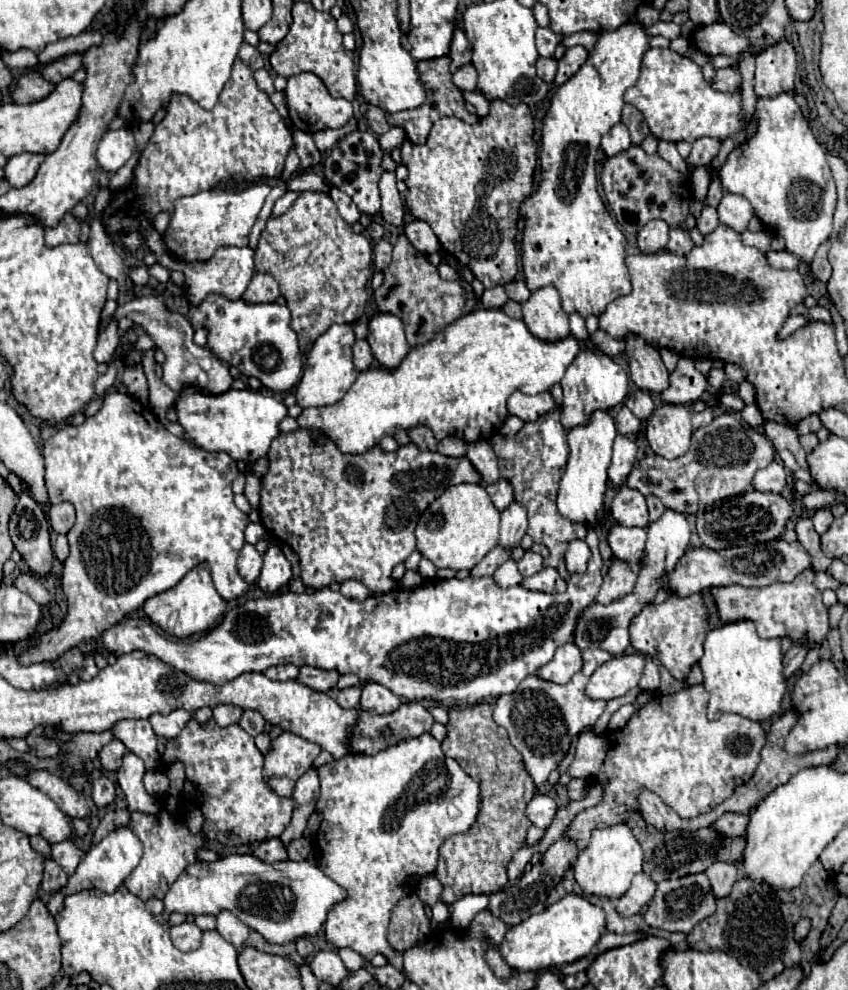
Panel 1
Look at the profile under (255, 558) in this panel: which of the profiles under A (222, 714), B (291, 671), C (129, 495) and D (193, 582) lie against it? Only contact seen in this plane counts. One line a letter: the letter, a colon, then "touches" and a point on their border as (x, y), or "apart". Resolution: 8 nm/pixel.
A: apart
B: apart
C: touches (238, 570)
D: apart

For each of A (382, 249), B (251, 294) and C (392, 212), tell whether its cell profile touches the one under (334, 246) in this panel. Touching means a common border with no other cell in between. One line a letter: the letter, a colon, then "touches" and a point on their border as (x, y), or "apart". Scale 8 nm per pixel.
A: touches (372, 255)
B: touches (272, 277)
C: apart

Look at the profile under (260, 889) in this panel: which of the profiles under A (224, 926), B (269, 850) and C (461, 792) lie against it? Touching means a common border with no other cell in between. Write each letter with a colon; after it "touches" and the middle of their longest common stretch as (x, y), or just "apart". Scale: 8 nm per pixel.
A: touches (236, 917)
B: touches (265, 861)
C: touches (338, 885)

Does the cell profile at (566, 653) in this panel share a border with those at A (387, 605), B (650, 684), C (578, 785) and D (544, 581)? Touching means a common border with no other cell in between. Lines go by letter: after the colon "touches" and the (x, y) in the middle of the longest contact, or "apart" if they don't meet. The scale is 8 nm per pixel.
A: touches (552, 656)
B: apart
C: apart
D: apart

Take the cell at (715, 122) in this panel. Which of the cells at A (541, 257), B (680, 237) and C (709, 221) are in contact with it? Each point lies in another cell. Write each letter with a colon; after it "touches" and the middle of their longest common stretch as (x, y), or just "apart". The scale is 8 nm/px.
A: touches (638, 76)
B: apart
C: apart

